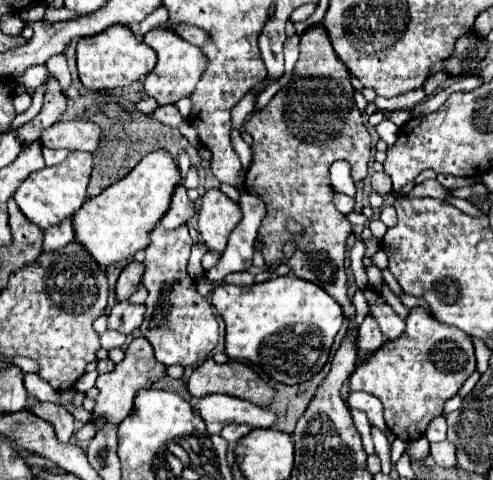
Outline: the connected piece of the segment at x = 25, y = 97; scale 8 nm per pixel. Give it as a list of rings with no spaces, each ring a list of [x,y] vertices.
[[[19,87],[13,96],[13,105],[17,114],[26,111],[32,102],[32,97],[29,95],[24,87]]]

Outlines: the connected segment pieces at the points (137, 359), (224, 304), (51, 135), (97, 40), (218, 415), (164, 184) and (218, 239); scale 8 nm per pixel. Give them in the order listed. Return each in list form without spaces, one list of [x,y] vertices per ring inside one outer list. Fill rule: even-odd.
[[[134,338],[130,342],[130,346],[126,348],[126,352],[124,352],[124,360],[118,362],[110,374],[100,374],[98,376],[96,388],[100,390],[100,394],[96,398],[96,408],[94,408],[92,414],[94,416],[98,414],[98,416],[106,418],[112,424],[120,424],[124,420],[124,416],[128,416],[128,412],[132,410],[136,392],[148,390],[156,380],[160,380],[164,376],[166,376],[166,366],[160,364],[154,358],[154,352],[152,352],[152,346],[148,344],[148,340]]]
[[[276,276],[260,284],[252,286],[232,286],[222,284],[214,288],[210,296],[212,306],[218,310],[218,314],[224,318],[226,324],[226,354],[232,360],[250,360],[264,368],[274,380],[282,384],[300,384],[310,380],[314,374],[322,370],[322,366],[328,360],[334,336],[342,328],[344,314],[342,306],[326,294],[320,286],[306,282],[296,276]]]
[[[60,120],[42,132],[40,142],[46,148],[94,152],[100,142],[100,126],[90,120]]]
[[[112,26],[106,32],[88,36],[78,42],[78,74],[88,90],[112,90],[118,86],[128,86],[140,76],[152,72],[156,64],[156,54],[142,40],[134,36],[128,26]]]
[[[208,394],[196,400],[194,412],[206,422],[212,434],[220,434],[222,428],[232,422],[244,422],[254,428],[270,428],[276,422],[276,416],[270,414],[268,408],[224,394]]]
[[[150,152],[126,178],[118,180],[96,198],[88,198],[82,204],[72,222],[76,242],[86,248],[86,252],[96,260],[96,264],[100,264],[100,268],[122,262],[128,256],[132,258],[138,250],[144,250],[148,246],[148,232],[168,210],[172,190],[180,180],[182,178],[178,166],[168,156],[168,152]]]
[[[218,188],[206,190],[206,194],[202,196],[198,230],[208,250],[210,250],[210,244],[226,244],[228,234],[234,230],[240,218],[242,218],[240,206],[234,200],[230,200]]]

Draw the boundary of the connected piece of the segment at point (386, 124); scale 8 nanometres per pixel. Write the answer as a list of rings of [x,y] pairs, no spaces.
[[[382,120],[378,126],[376,126],[376,132],[378,136],[388,144],[392,146],[396,142],[396,136],[398,136],[398,126],[392,122],[392,120]]]

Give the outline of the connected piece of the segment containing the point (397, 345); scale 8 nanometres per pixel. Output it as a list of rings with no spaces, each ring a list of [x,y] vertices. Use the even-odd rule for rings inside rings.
[[[420,306],[412,308],[404,322],[406,322],[406,330],[402,332],[402,336],[396,340],[388,340],[386,344],[380,346],[378,352],[372,352],[372,356],[366,356],[364,360],[360,360],[348,384],[352,392],[364,390],[380,398],[380,402],[384,404],[384,420],[390,432],[404,442],[412,442],[426,432],[428,424],[436,416],[442,414],[442,404],[448,398],[458,394],[460,386],[476,370],[476,358],[474,358],[472,338],[454,326],[446,326],[438,322],[426,308],[420,308]]]

